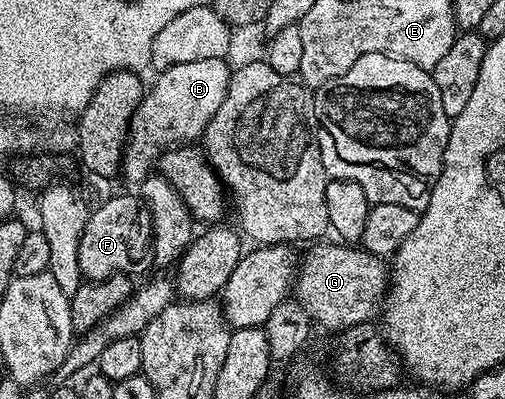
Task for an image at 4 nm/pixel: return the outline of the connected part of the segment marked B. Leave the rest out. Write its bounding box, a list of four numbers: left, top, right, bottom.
[123,59,232,185]

